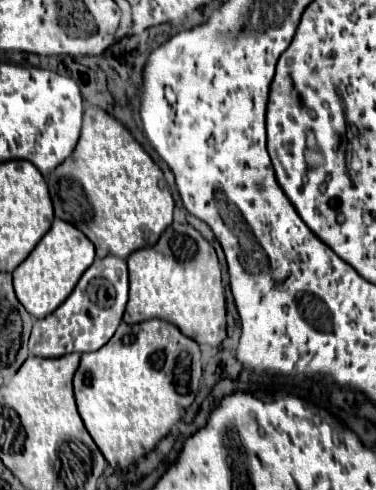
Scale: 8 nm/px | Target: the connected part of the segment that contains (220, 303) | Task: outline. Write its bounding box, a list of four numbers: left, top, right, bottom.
[124,222,226,344]

